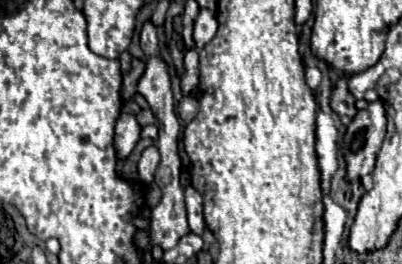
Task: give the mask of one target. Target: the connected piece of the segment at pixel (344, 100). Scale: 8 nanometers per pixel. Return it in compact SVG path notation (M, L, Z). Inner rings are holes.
M342 75L338 79L338 87L332 91L330 105L332 105L332 111L336 111L340 117L352 119L358 113L358 109L354 105L354 97L346 89L346 77L342 77Z

